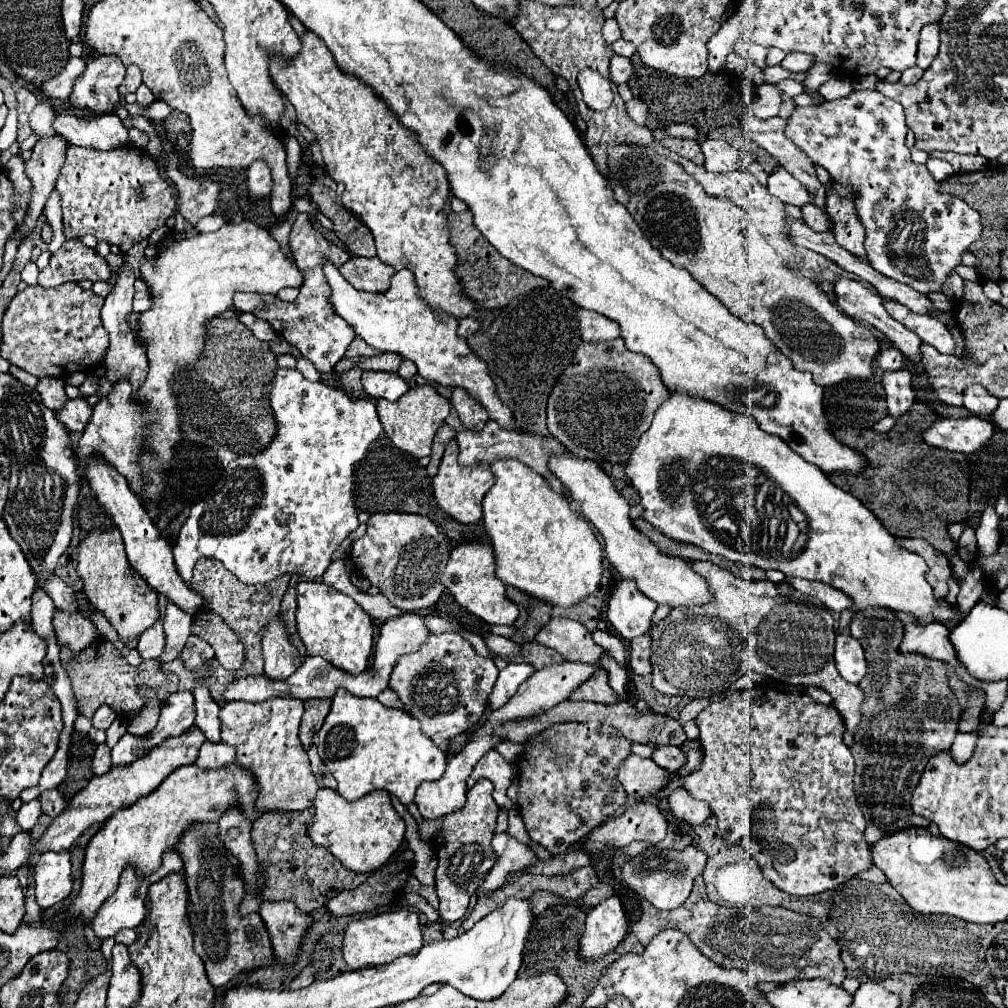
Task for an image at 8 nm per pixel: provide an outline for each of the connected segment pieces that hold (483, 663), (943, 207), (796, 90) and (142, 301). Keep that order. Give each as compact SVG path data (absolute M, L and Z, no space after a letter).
M444 632L432 634L418 652L398 660L390 678L390 688L398 692L406 712L420 720L422 732L430 736L438 748L446 750L452 736L468 732L484 720L488 694L496 678L498 668L492 658L478 656L460 634Z
M876 90L850 92L844 98L824 102L820 106L796 108L786 128L786 136L800 150L804 150L814 164L826 168L834 182L854 186L858 190L856 210L866 228L864 250L868 254L868 262L878 272L896 278L922 294L928 294L942 288L948 274L962 262L962 254L974 240L978 240L982 224L974 208L956 196L942 194L928 168L910 160L910 150L904 144L906 132L908 128L902 106Z
M792 79L782 80L777 84L777 87L781 93L791 98L803 93L802 85Z
M138 278L136 280L136 294L134 294L134 312L144 312L144 308L148 308L152 304L152 296L146 288L146 284Z

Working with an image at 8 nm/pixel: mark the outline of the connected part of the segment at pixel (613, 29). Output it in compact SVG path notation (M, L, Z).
M614 18L606 20L604 22L604 28L602 28L602 36L606 38L606 42L614 42L620 38L620 28L618 28L618 22Z

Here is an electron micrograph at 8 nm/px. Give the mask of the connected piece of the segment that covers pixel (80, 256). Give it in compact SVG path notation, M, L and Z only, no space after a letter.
M78 238L66 240L62 248L50 258L46 270L40 272L38 284L44 288L54 288L64 282L78 280L110 280L112 270L92 248L86 248Z

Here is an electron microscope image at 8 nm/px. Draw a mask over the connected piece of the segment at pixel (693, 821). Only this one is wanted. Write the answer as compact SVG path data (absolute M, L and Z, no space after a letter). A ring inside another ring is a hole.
M678 788L676 792L670 794L668 804L670 804L672 814L674 814L678 820L688 822L690 826L698 826L698 824L702 824L702 822L712 814L706 802L694 800L694 798L688 796L688 792L684 792L682 788Z

